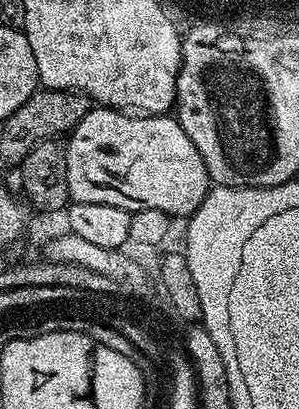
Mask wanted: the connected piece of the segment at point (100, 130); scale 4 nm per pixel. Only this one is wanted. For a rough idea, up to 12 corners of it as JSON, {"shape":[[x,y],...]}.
{"shape":[[91,108],[75,202],[186,220],[212,188],[177,117]]}

